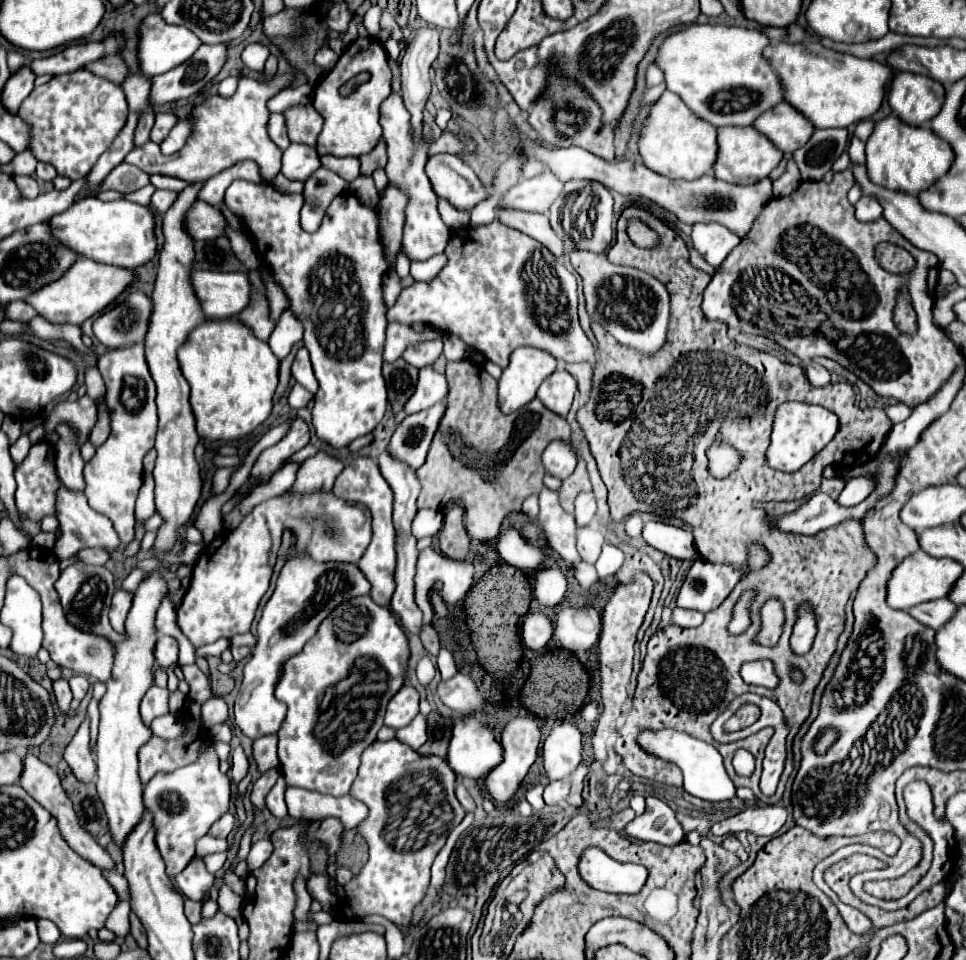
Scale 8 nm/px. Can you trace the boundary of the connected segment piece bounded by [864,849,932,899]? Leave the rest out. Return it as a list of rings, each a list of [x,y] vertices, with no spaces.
[[[928,849],[928,853],[924,853],[924,863],[918,863],[904,877],[886,879],[886,881],[866,881],[864,889],[878,899],[900,899],[926,875],[926,871],[930,869],[930,861],[932,861],[932,849]]]

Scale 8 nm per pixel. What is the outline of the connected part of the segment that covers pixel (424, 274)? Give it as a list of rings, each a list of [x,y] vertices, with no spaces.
[[[432,255],[426,261],[412,261],[412,277],[416,281],[432,281],[446,265],[446,255]]]

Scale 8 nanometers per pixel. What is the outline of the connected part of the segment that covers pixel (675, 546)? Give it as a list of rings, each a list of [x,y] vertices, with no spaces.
[[[646,521],[642,527],[642,537],[648,545],[656,547],[658,551],[670,557],[676,557],[676,559],[696,559],[698,557],[692,533],[684,531],[682,527],[666,525],[662,521]]]

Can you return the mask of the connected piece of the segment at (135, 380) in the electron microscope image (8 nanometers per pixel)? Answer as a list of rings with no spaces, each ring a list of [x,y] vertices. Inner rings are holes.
[[[136,343],[132,347],[122,347],[122,349],[114,349],[106,355],[102,355],[98,359],[98,371],[102,373],[102,379],[106,383],[106,403],[112,415],[112,433],[106,439],[106,443],[102,443],[100,447],[96,447],[94,457],[86,463],[84,467],[84,495],[88,497],[88,505],[106,515],[112,523],[114,529],[120,537],[122,543],[130,543],[134,539],[134,503],[138,497],[138,489],[140,489],[140,465],[144,455],[154,447],[154,437],[156,437],[156,387],[152,381],[152,375],[148,371],[148,363],[144,357],[144,343]]]

